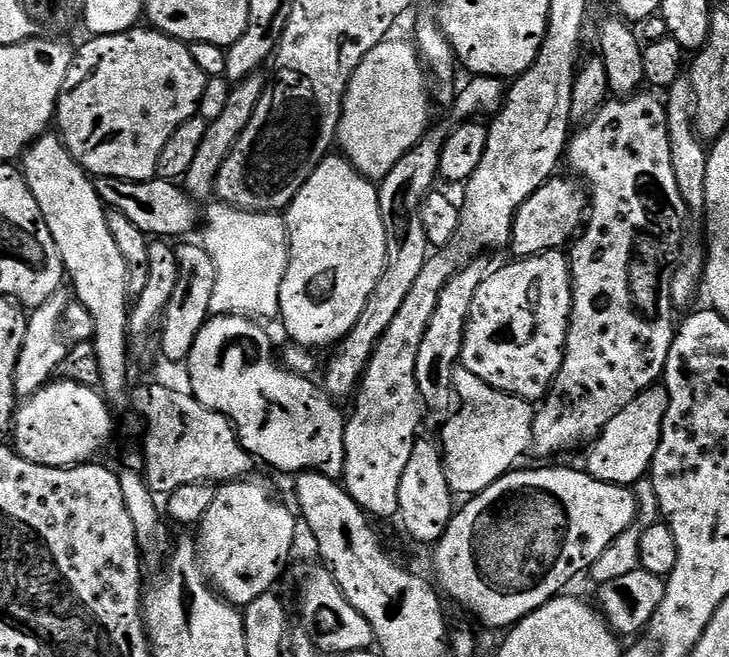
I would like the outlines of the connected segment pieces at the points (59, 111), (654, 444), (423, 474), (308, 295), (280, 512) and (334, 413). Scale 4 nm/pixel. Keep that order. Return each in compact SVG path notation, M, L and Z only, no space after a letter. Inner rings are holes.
M137 26L122 34L92 36L81 48L75 49L56 103L54 124L60 127L58 135L69 154L93 177L150 180L156 175L158 154L162 154L162 146L170 142L170 134L199 113L202 90L206 90L208 82L209 77L204 76L194 58L190 58L188 44L164 32Z
M653 386L646 389L622 414L618 414L607 424L591 445L592 453L588 456L586 471L595 480L635 486L649 475L652 459L658 450L658 442L664 425L664 415L668 409L668 389Z
M424 438L417 439L414 454L410 454L410 462L406 465L406 471L402 473L401 484L398 485L399 523L404 523L405 530L418 543L435 545L436 541L442 538L454 515L452 499L454 493L448 485L441 449L437 445L435 448Z
M329 154L288 205L286 227L288 269L286 278L282 278L279 319L284 320L284 328L293 345L309 350L324 348L327 344L335 346L348 335L354 322L358 322L386 266L386 226L382 226L377 185L361 175L343 155Z
M252 479L219 485L214 503L198 525L198 551L204 574L228 603L237 606L247 606L277 587L296 544L297 513L282 501L271 500L271 490L262 481Z
M209 316L207 322L198 330L198 338L194 338L194 346L190 350L186 361L188 368L187 387L192 393L192 397L202 406L222 414L231 420L233 428L236 429L236 436L240 440L240 445L250 453L257 461L269 464L272 468L277 468L280 472L292 472L299 474L309 470L318 470L323 476L330 477L331 480L340 480L344 475L344 463L346 462L346 442L344 441L344 426L346 423L345 413L340 413L337 401L333 400L323 387L315 379L299 376L297 372L290 372L284 367L283 363L272 353L272 340L268 337L268 332L263 323L246 316Z

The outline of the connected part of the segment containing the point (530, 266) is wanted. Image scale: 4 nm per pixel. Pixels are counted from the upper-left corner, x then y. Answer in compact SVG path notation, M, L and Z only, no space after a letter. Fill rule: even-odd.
M553 250L539 252L537 256L516 258L511 262L513 264L505 268L497 267L486 278L486 282L478 286L478 294L474 294L474 306L470 306L460 358L463 368L499 392L521 396L529 402L540 402L547 396L564 357L568 323L572 317L570 260L563 251Z

